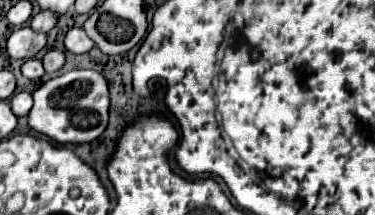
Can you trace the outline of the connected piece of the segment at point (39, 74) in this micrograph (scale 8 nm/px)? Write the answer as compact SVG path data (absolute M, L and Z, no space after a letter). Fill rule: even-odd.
M29 58L29 60L25 60L25 64L23 64L21 72L23 72L23 76L25 76L25 78L35 80L35 78L43 78L45 68L43 68L43 64L41 64L41 60L39 60L39 58Z

